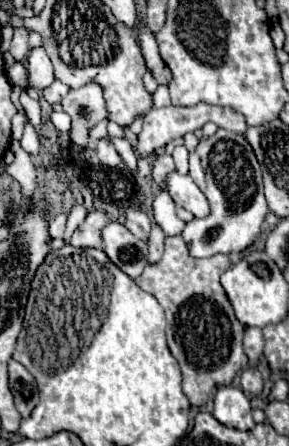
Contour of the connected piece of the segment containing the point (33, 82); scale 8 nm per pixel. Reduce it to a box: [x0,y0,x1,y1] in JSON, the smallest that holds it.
[28,48,54,90]

